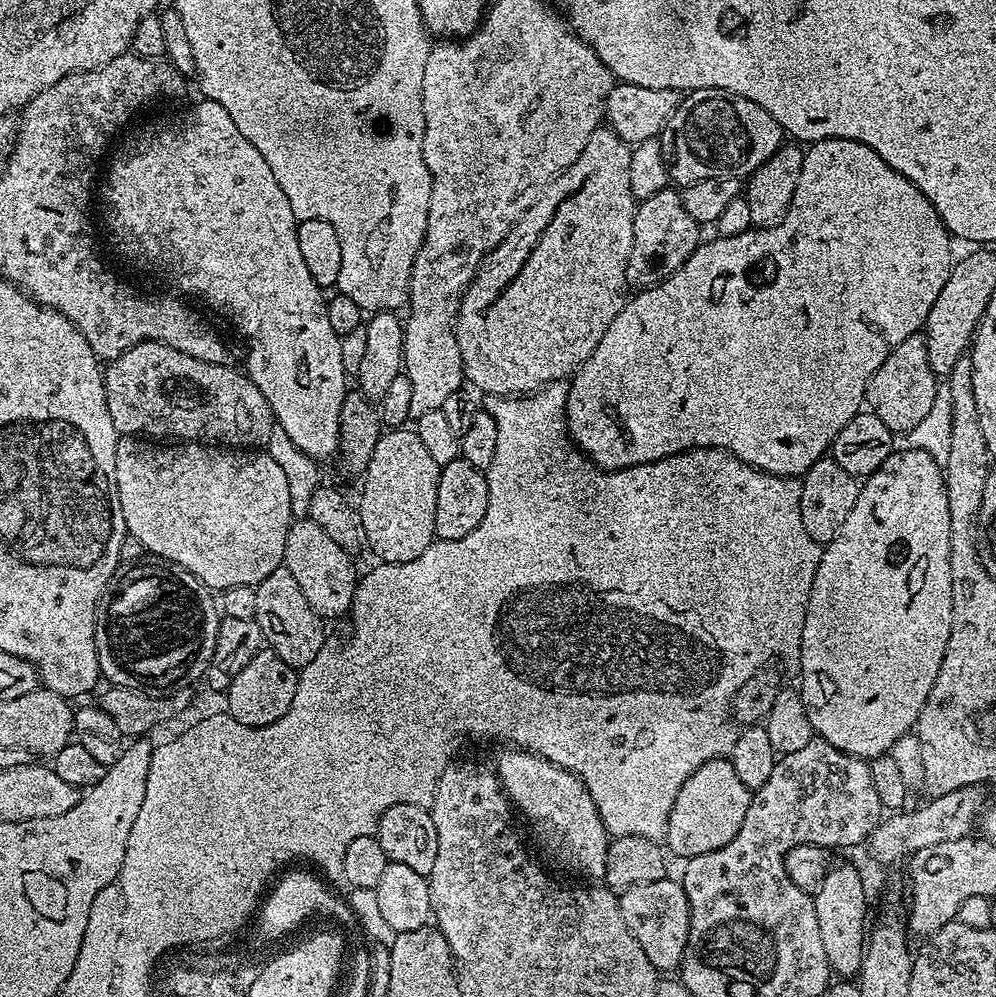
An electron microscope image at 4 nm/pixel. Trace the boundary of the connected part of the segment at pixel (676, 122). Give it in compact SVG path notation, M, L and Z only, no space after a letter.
M693 88L681 99L658 139L664 151L664 160L668 164L668 180L676 186L687 186L706 178L729 174L739 174L744 178L751 176L754 170L758 170L758 166L765 164L785 143L786 133L774 116L762 110L762 106L738 94L721 88Z

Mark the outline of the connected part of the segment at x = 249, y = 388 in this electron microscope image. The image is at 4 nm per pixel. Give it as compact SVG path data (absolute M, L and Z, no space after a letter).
M143 340L141 344L136 344L130 350L126 350L125 352L123 352L123 354L119 356L119 358L111 361L111 363L109 363L107 367L103 369L104 397L106 398L106 406L110 410L110 422L114 422L117 433L119 433L120 436L134 436L137 438L143 436L148 438L164 438L160 436L172 436L168 438L175 438L177 441L180 442L219 442L221 445L224 446L247 446L249 449L252 450L256 450L259 449L261 446L264 446L264 443L266 443L267 440L270 439L272 436L272 428L274 432L274 417L272 415L272 407L270 407L266 402L266 398L262 394L262 390L258 390L258 386L254 386L254 382L252 381L252 379L250 379L243 371L235 372L235 370L232 369L232 366L229 366L228 364L218 364L213 362L211 359L208 359L209 361L204 359L208 358L201 358L199 355L193 354L191 352L180 352L176 348L170 347L169 344L161 344L159 340Z

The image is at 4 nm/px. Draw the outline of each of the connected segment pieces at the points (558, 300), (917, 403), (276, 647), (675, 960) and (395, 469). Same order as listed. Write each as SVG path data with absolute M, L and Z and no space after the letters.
M607 126L596 128L586 146L592 146L592 152L600 152L591 158L600 158L598 164L604 164L604 172L588 172L579 190L558 205L550 226L546 226L542 238L538 238L538 246L534 246L522 270L518 270L490 310L482 314L478 327L470 330L467 342L460 344L465 377L488 396L523 396L538 392L555 380L567 381L582 362L594 354L594 346L602 342L602 334L610 330L610 322L614 322L624 309L624 288L629 287L626 266L632 249L638 203L630 182L632 148Z
M923 331L916 332L906 342L902 342L874 370L870 382L864 391L864 404L867 411L874 413L894 434L906 434L922 422L934 402L938 387L938 377L930 370L930 358L926 354L926 338Z
M278 567L269 576L262 578L262 582L255 585L255 589L258 594L255 622L262 630L264 644L291 668L299 670L314 662L314 654L318 654L318 650L322 650L326 643L326 624L312 609L310 602L306 602L306 594L302 594L294 574L290 574L288 568Z
M672 879L630 886L619 893L622 918L626 918L626 926L630 926L634 938L638 938L642 950L646 950L646 958L650 958L657 970L679 969L688 949L688 931L692 926L692 908L684 885L679 879Z
M411 427L385 431L363 469L364 493L358 499L364 544L385 564L410 562L434 543L434 510L442 465L430 458L422 438Z

